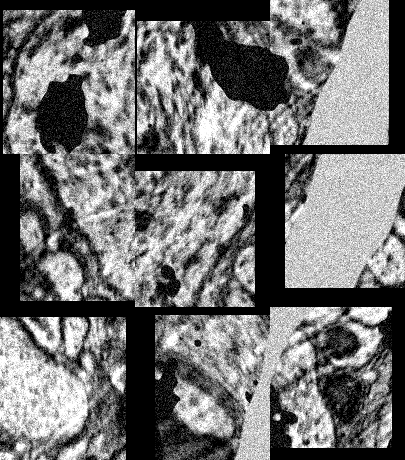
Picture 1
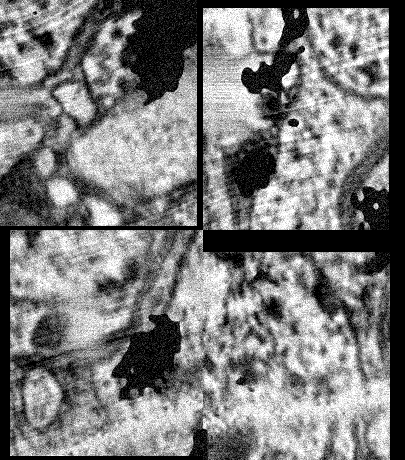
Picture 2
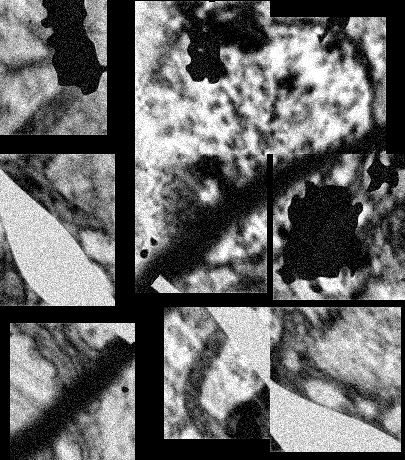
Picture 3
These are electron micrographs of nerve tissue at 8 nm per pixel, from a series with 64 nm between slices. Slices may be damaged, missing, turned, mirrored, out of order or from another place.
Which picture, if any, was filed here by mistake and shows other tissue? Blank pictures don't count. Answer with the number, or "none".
none

